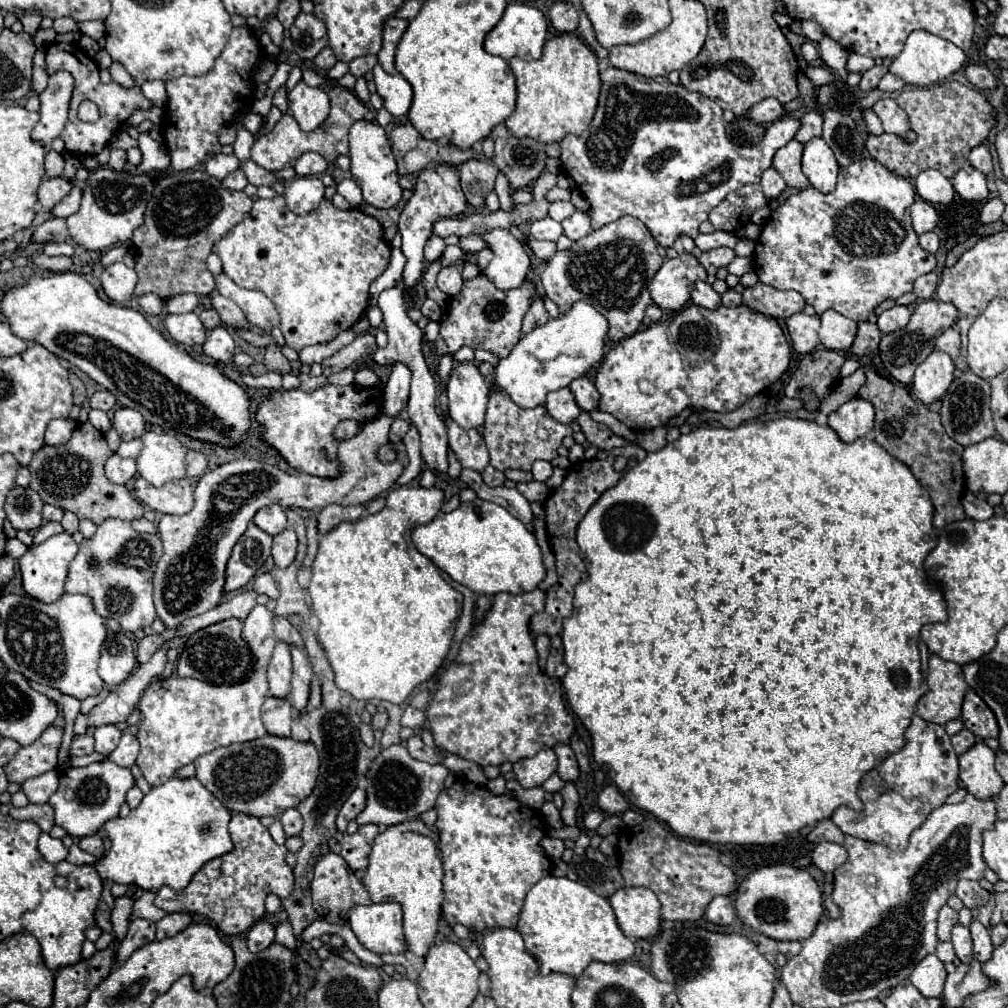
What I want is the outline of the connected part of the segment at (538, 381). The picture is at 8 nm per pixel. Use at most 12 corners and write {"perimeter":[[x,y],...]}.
{"perimeter":[[578,301],[524,335],[492,385],[544,405],[600,363],[608,321]]}

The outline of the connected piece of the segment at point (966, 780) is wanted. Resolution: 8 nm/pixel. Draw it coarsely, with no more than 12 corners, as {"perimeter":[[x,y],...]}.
{"perimeter":[[976,741],[960,759],[960,779],[972,795],[988,799],[1004,781],[994,751]]}

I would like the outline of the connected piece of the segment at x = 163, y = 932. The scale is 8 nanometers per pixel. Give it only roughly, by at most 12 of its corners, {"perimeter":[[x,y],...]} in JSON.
{"perimeter":[[168,913],[160,921],[156,939],[174,937],[192,923],[188,913]]}

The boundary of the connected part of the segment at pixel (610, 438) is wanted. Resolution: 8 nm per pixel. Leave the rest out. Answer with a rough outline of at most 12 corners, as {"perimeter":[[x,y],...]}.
{"perimeter":[[586,411],[576,421],[586,439],[610,451],[628,445],[606,425],[592,421]]}

